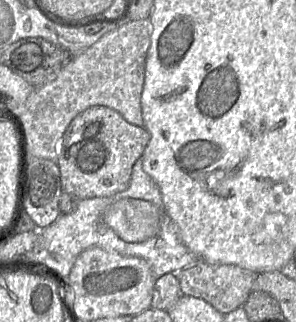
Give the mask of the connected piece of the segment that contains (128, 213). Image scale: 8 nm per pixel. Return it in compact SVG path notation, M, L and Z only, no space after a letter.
M140 158L132 168L130 183L126 190L109 197L79 200L75 211L70 214L61 214L54 223L39 229L34 247L18 263L46 263L63 276L68 277L79 254L92 246L144 259L149 264L155 278L160 278L167 273L177 276L177 273L184 268L202 261L180 239L174 223L165 210L160 191L144 172Z

